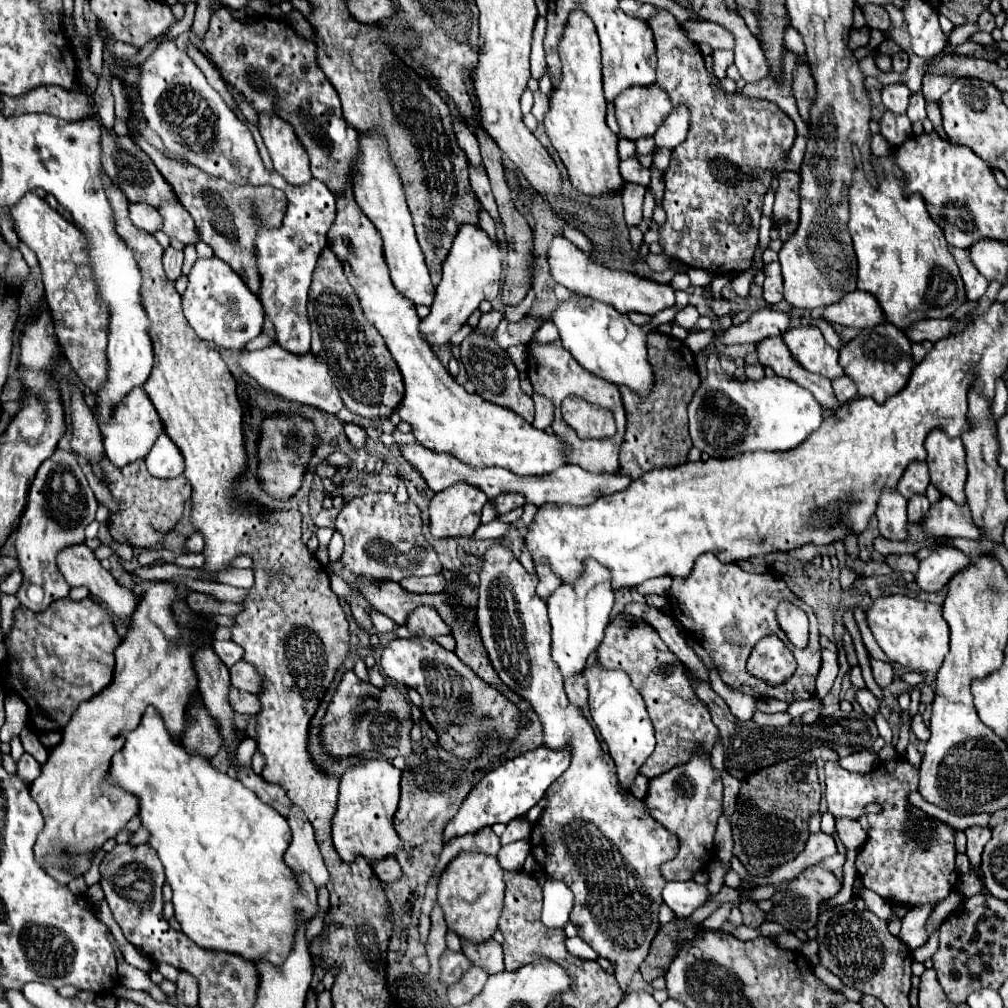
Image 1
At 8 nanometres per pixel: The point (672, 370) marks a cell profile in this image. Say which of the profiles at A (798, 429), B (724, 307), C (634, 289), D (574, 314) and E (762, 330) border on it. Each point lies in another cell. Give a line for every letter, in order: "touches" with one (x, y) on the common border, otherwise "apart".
A: touches (687, 416)
B: apart
C: apart
D: touches (649, 365)
E: apart

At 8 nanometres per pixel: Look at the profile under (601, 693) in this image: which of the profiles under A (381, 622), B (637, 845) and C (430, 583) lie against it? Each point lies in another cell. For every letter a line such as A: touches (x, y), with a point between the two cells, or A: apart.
A: apart
B: touches (616, 773)
C: apart

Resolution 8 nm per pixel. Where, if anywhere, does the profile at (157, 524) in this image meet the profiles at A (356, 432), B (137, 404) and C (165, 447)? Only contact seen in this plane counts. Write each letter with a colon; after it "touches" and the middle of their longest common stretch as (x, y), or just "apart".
A: apart
B: touches (121, 466)
C: touches (157, 476)

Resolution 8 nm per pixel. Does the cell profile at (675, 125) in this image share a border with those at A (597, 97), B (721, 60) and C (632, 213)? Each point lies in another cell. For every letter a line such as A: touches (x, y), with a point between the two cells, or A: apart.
A: apart
B: apart
C: apart

